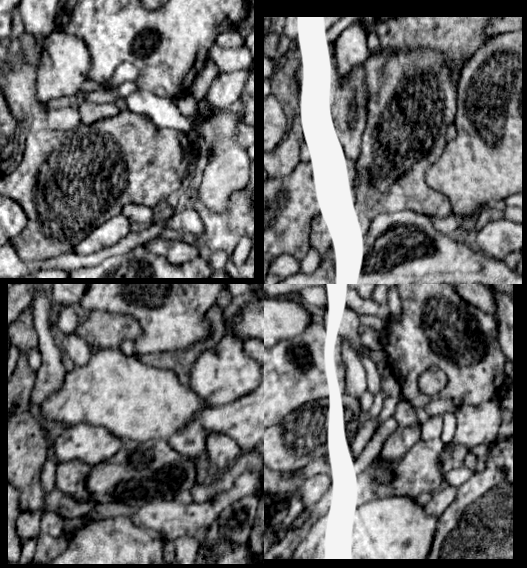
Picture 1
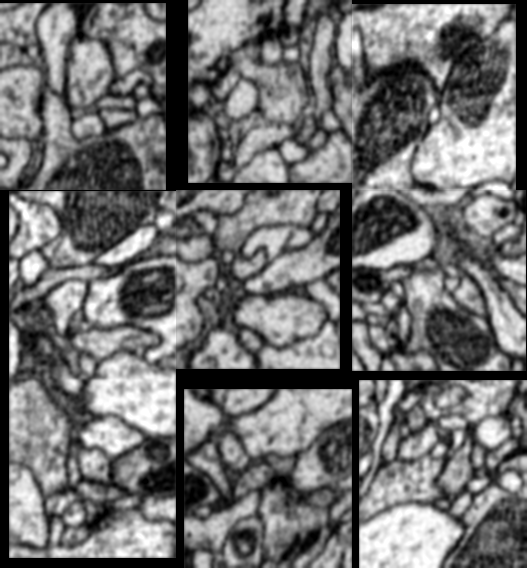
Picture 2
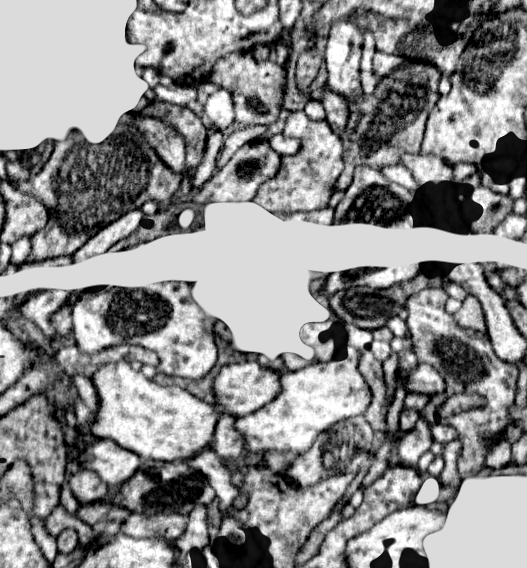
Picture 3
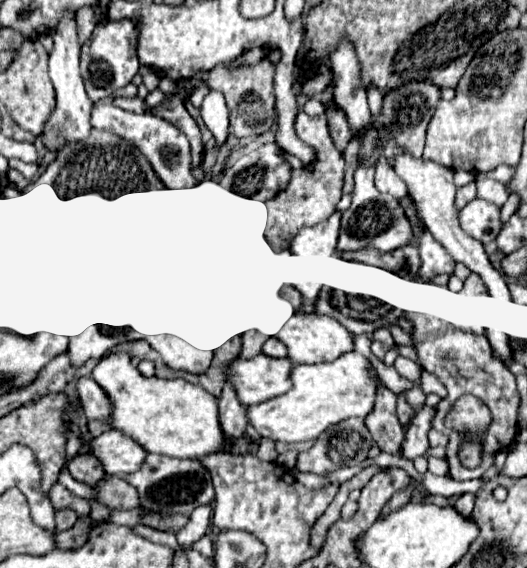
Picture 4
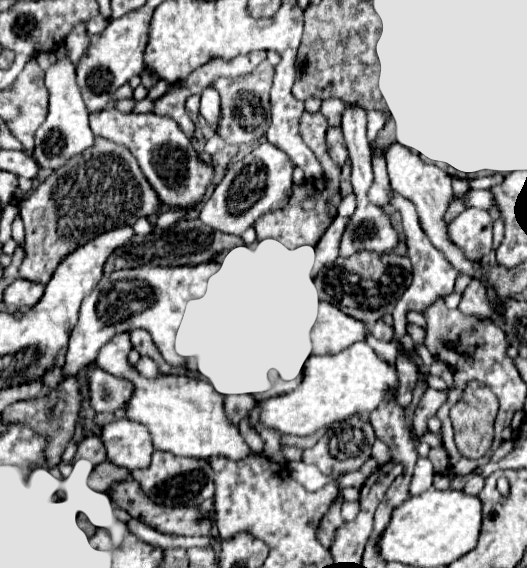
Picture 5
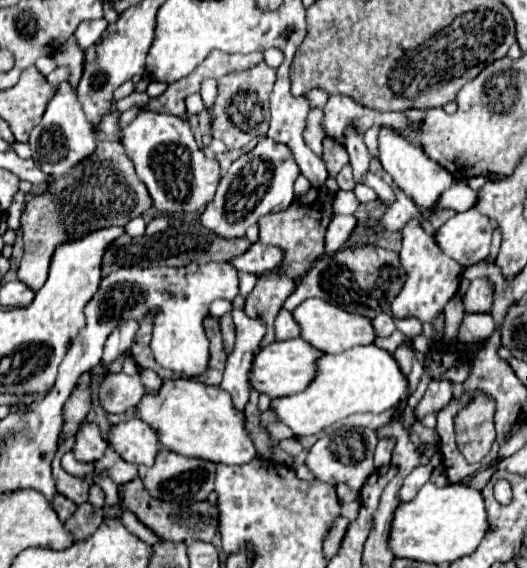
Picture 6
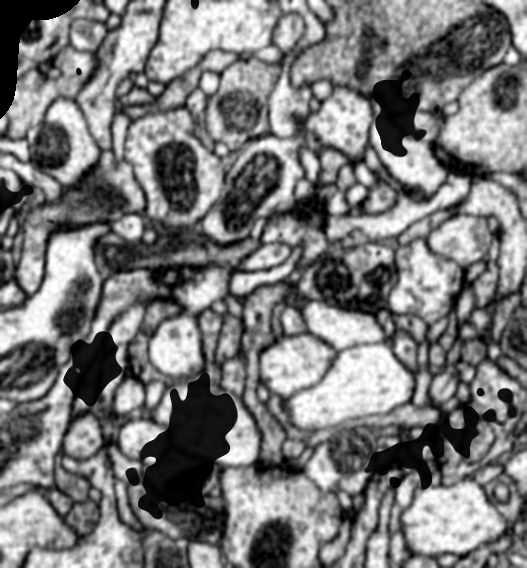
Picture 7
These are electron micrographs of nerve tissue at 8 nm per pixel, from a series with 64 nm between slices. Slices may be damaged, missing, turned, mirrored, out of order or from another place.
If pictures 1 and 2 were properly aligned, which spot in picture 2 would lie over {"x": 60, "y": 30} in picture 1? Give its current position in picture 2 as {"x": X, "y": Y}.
{"x": 80, "y": 37}

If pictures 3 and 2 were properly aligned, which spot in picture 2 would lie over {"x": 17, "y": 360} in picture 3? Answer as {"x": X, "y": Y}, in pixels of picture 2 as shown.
{"x": 25, "y": 350}

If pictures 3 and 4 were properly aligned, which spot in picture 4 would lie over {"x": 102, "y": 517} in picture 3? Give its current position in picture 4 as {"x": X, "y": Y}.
{"x": 101, "y": 504}

